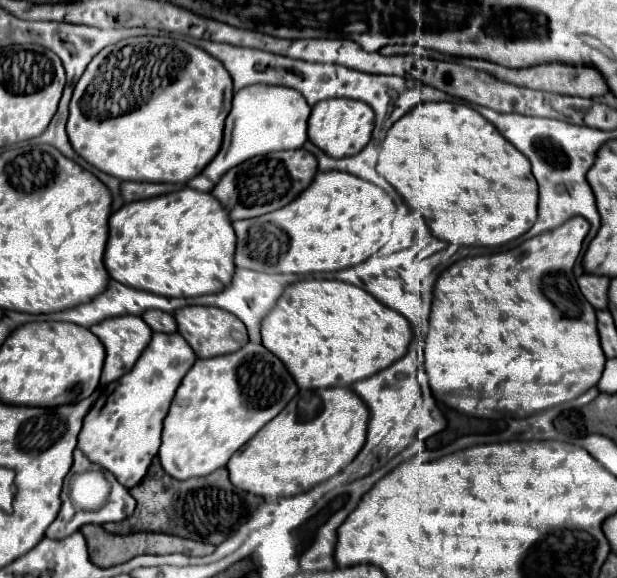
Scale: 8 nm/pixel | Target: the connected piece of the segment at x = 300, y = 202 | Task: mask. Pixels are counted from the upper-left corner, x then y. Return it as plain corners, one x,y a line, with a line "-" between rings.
319,171
311,181
311,187
307,187
303,195
297,195
297,199
293,199
287,207
281,207
279,211
271,211
267,215
259,215
255,219
231,223
237,235
235,265
263,273
295,273
295,275
339,271
345,267
353,267
371,257
373,253
377,253
389,241
393,217
395,217
395,203
381,187
351,173

